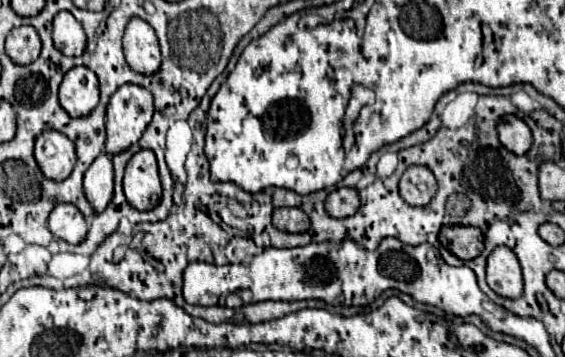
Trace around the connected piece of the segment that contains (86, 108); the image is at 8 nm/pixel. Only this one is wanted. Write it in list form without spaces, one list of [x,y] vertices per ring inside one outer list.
[[[87,66],[71,68],[61,82],[59,102],[69,116],[87,116],[99,102],[97,76]]]

